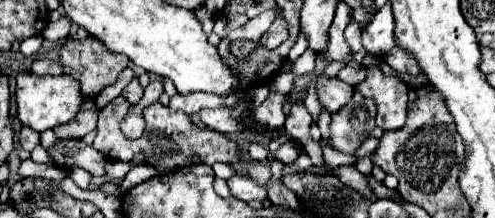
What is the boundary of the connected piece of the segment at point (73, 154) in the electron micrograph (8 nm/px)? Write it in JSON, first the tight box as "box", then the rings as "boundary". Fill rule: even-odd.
{"box":[48,139,106,175],"boundary":[[[70,139],[70,141],[58,141],[48,153],[54,159],[54,165],[62,169],[70,167],[82,167],[90,175],[104,175],[104,163],[106,159],[102,153],[98,153],[94,147],[86,145],[82,139]]]}

